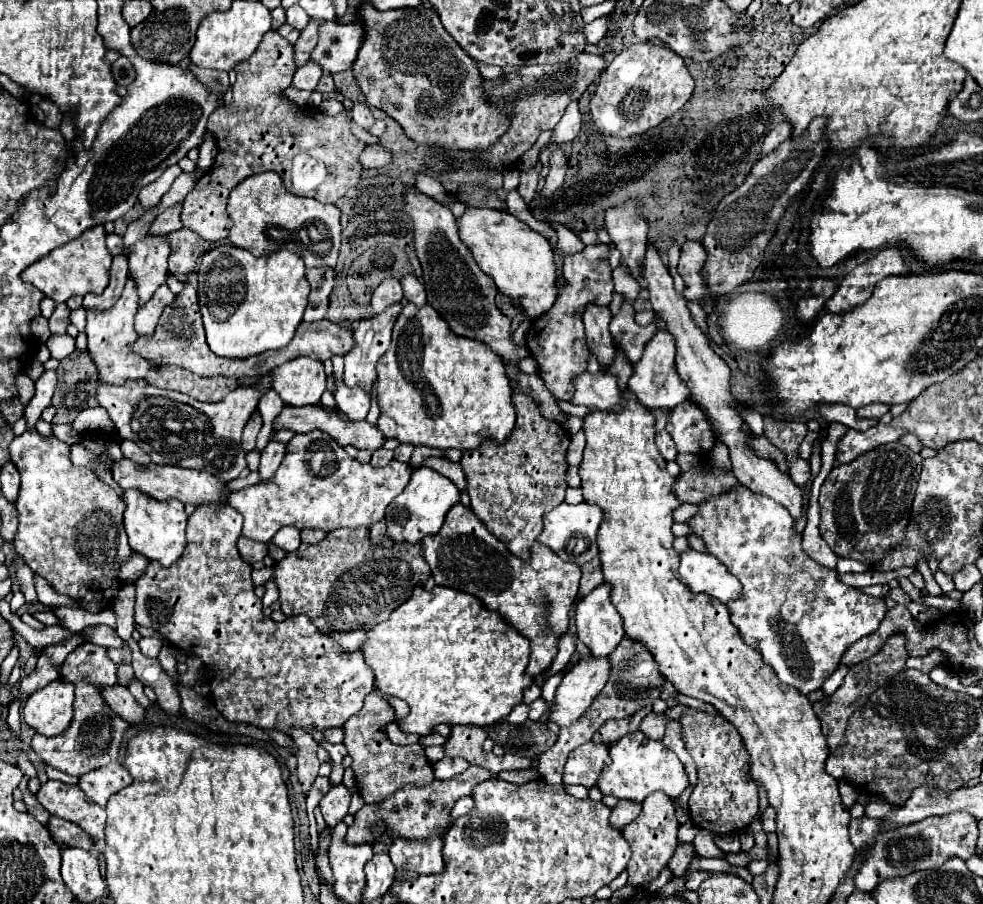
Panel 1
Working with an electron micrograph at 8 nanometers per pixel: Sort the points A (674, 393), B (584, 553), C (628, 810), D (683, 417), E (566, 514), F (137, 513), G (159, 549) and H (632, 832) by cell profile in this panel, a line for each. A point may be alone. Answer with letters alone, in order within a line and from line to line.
A
B E
C
D
F G
H

